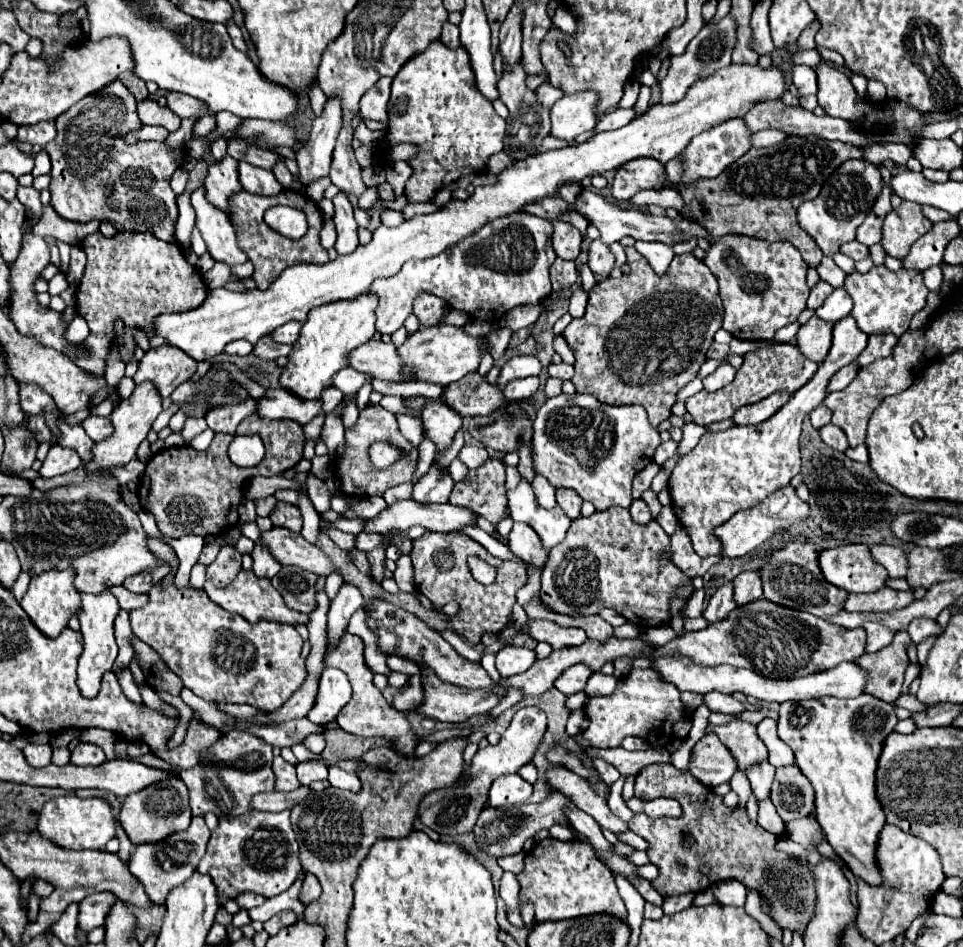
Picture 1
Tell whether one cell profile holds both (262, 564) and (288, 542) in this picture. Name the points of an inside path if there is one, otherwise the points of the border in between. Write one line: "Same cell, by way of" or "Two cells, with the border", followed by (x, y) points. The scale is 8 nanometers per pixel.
Two cells, with the border (260, 539), (264, 541), (266, 545), (268, 545), (270, 551), (272, 552), (272, 555), (282, 564), (282, 566)

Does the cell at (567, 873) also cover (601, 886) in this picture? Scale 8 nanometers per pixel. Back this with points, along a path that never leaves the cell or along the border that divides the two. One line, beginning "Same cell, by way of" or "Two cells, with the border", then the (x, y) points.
Same cell, by way of (581, 884)

